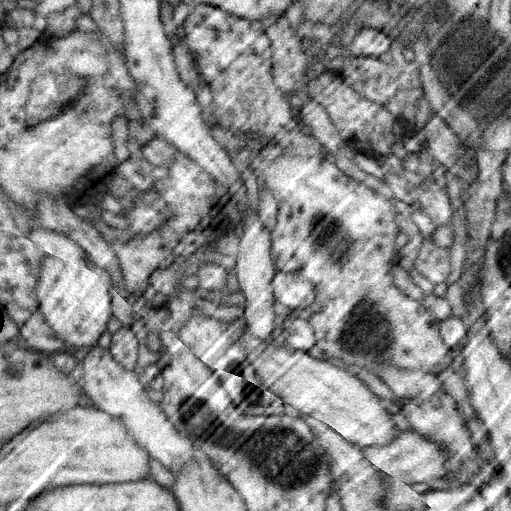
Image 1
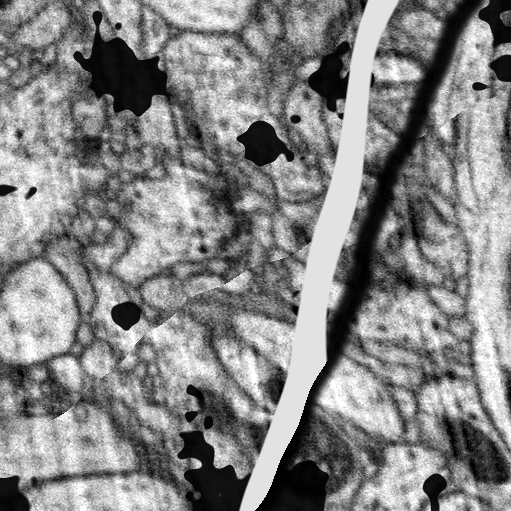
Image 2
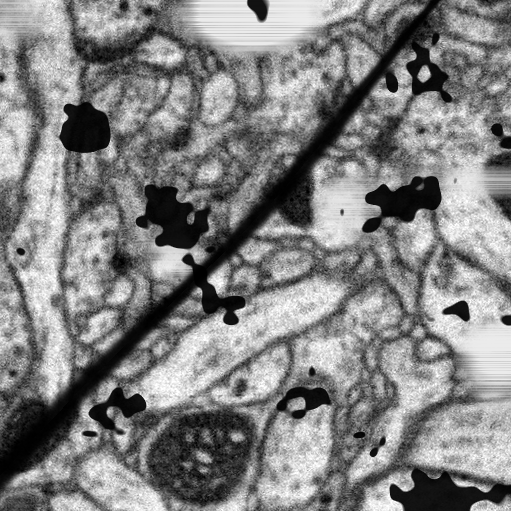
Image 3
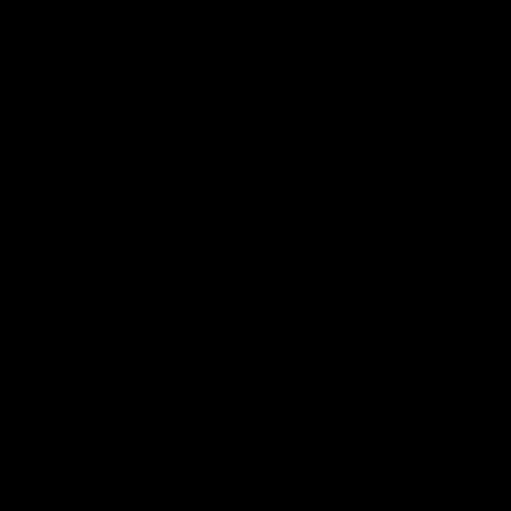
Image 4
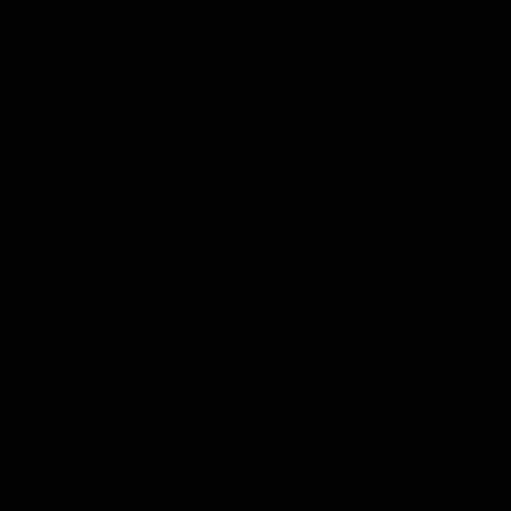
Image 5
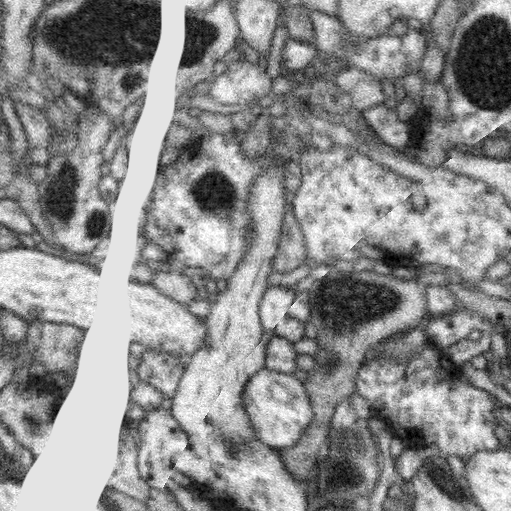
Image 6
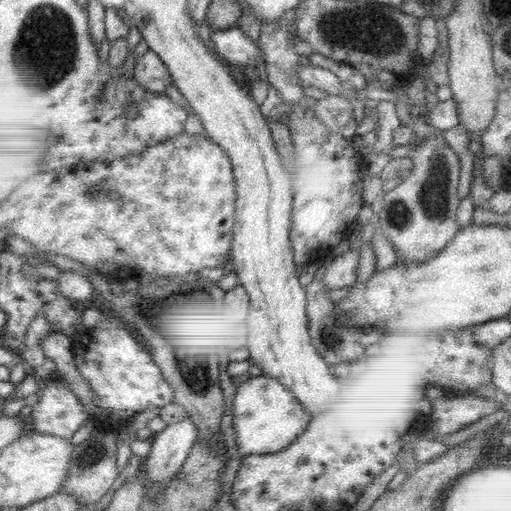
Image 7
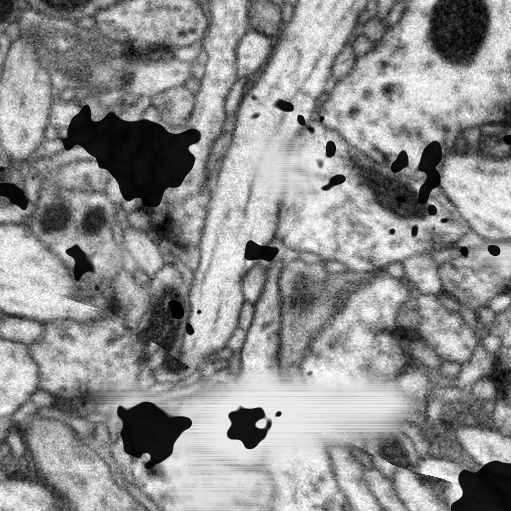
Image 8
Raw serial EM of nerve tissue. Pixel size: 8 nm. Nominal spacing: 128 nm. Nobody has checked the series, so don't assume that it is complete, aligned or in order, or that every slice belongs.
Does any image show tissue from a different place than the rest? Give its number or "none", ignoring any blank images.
none

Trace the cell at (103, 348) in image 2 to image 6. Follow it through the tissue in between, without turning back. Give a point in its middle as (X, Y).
(37, 415)

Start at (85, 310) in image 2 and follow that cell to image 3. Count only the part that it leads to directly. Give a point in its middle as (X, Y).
(414, 235)

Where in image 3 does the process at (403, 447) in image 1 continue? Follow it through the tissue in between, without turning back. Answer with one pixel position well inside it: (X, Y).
(102, 477)

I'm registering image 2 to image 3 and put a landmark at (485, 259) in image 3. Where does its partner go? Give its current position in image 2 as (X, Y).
(0, 273)

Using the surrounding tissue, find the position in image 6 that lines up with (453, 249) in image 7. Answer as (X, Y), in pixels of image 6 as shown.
(38, 258)

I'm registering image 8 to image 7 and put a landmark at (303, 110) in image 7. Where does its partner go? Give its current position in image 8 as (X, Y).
(207, 101)

